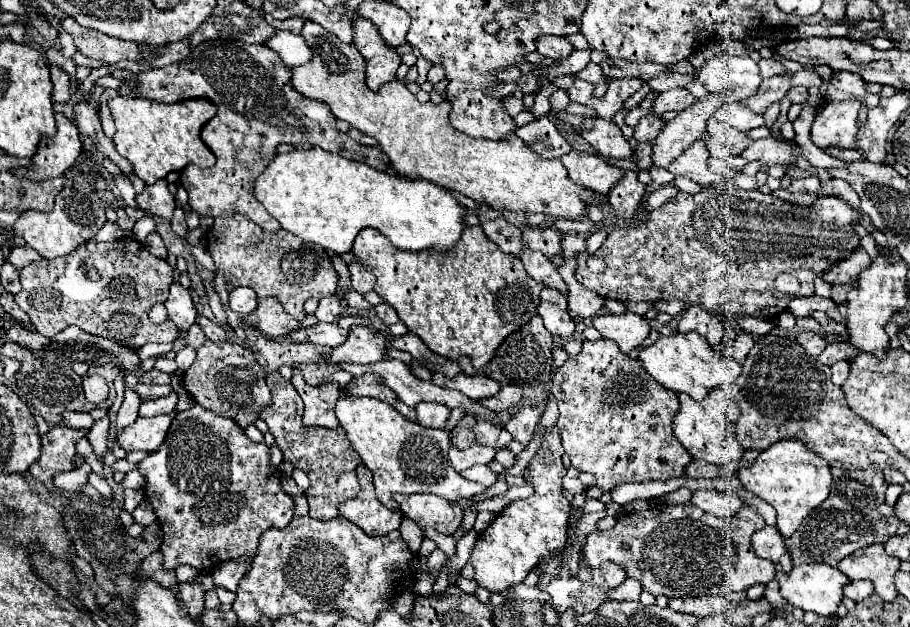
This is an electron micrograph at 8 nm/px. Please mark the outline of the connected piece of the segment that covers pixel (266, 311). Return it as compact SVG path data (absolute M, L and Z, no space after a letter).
M258 298L256 312L242 320L270 338L280 338L300 328L300 320L288 316L288 312L284 312L284 306L272 298Z

